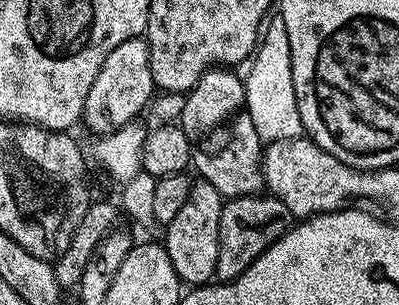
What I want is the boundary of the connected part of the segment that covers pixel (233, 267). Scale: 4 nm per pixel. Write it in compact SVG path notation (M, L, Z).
M267 193L243 195L229 199L222 209L222 221L218 225L218 265L215 278L220 281L237 279L275 239L281 239L288 228L293 226L294 217L282 201Z

